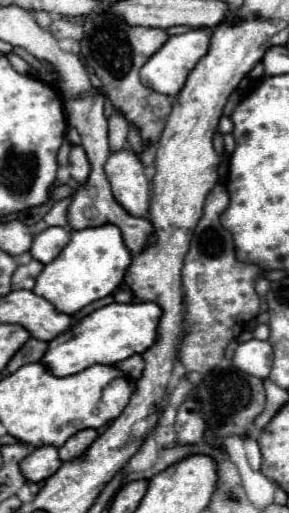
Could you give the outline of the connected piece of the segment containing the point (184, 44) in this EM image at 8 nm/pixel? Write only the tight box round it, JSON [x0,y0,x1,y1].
[141,29,211,97]

